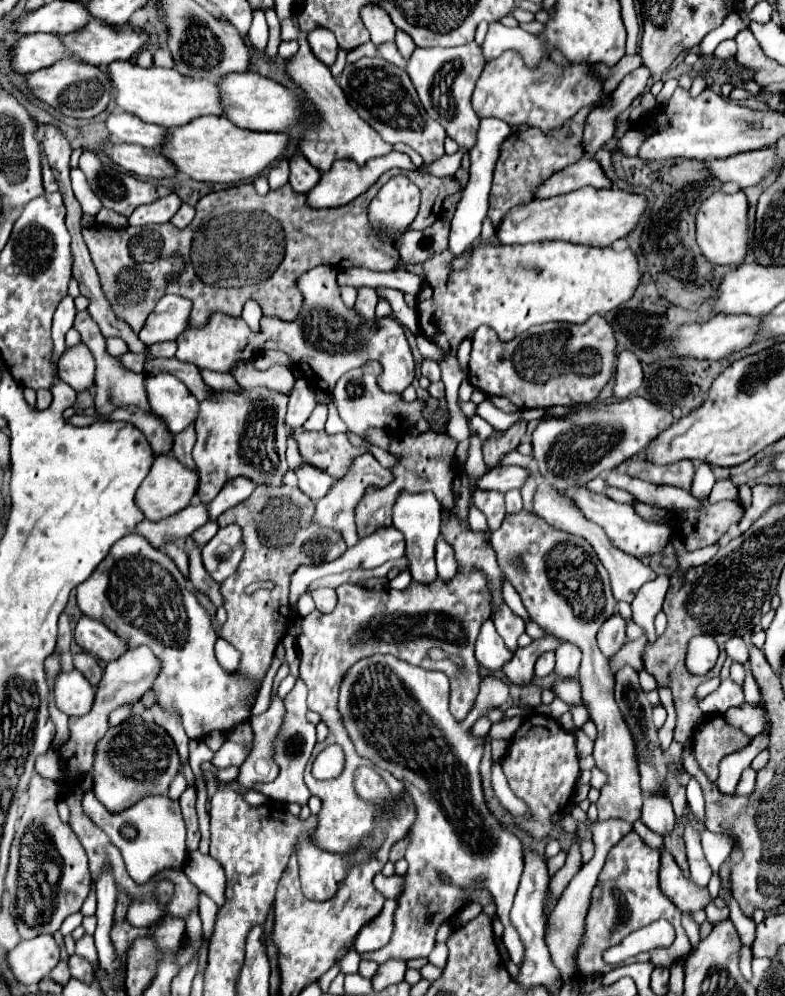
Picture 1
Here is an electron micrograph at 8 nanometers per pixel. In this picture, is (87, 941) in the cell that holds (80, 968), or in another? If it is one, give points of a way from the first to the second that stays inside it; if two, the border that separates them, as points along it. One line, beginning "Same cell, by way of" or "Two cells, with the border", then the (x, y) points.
Two cells, with the border (75, 954), (89, 961), (89, 963), (91, 963), (93, 967)

